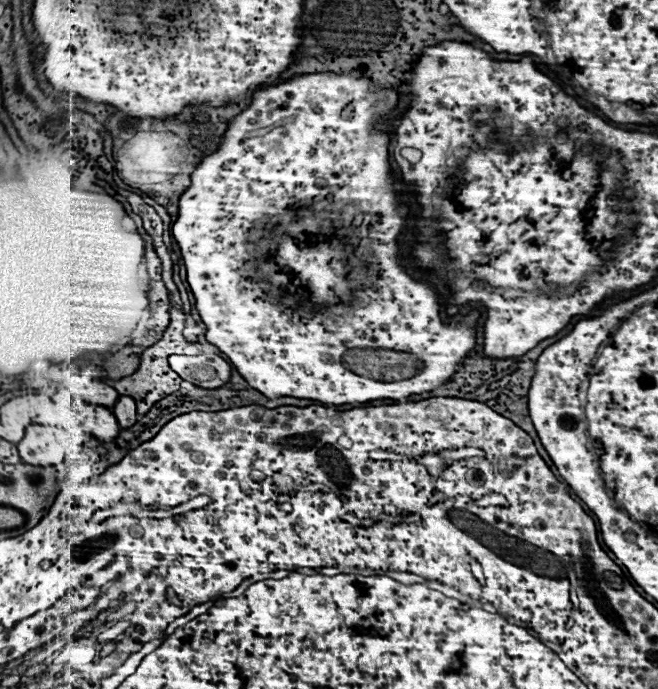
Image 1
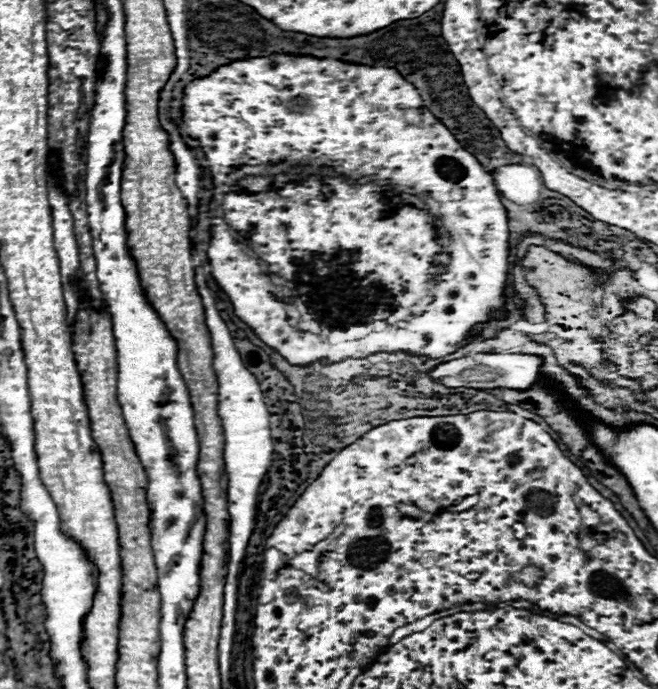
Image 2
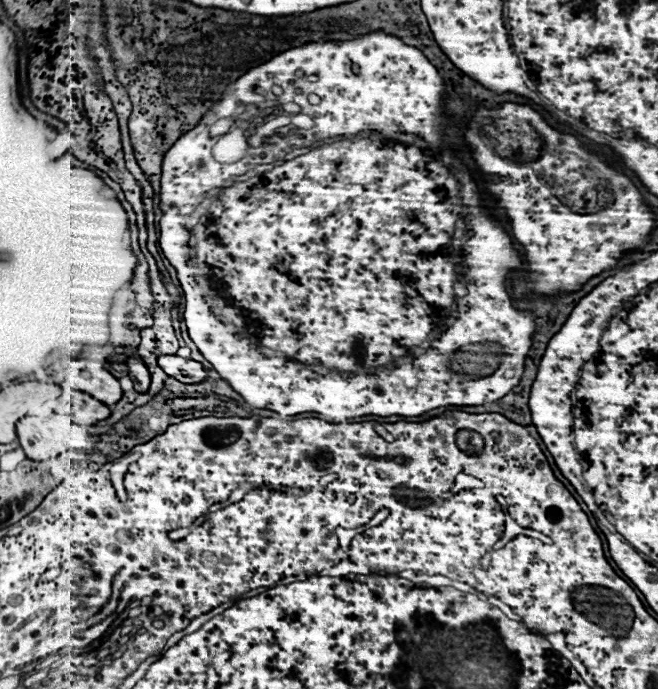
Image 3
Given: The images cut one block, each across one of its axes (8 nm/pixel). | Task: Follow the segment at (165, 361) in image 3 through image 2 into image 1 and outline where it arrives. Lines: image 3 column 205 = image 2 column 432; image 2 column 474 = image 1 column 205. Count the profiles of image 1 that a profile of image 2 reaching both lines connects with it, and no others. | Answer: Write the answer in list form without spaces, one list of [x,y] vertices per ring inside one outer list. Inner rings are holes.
[[[174,354],[168,358],[168,362],[178,376],[208,390],[222,388],[226,382],[230,382],[232,368],[224,358],[216,354],[202,354],[202,356]]]

